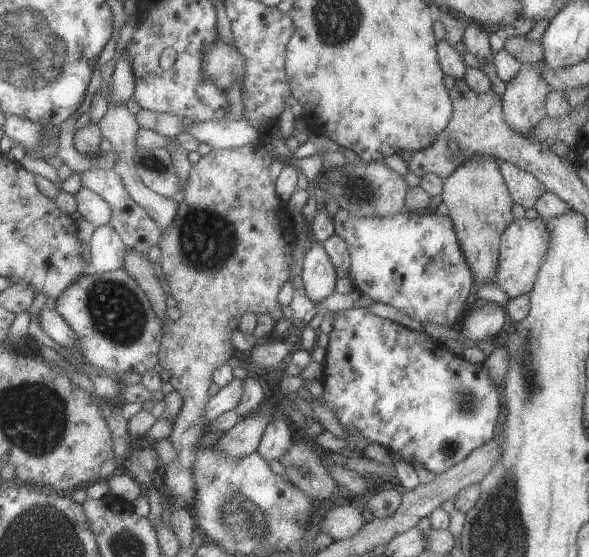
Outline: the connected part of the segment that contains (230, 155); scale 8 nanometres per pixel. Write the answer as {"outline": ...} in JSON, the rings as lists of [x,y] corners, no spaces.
{"outline":[[[251,143],[237,149],[213,149],[193,166],[185,195],[180,202],[177,221],[164,233],[160,243],[163,271],[182,312],[179,319],[169,319],[164,325],[166,334],[160,362],[172,374],[172,385],[185,397],[175,433],[169,439],[178,450],[178,459],[172,465],[163,467],[166,485],[179,504],[193,503],[198,499],[195,467],[201,439],[210,426],[207,423],[207,409],[213,399],[211,385],[215,371],[227,365],[238,349],[235,334],[241,326],[240,321],[247,313],[255,313],[258,317],[265,313],[277,314],[282,292],[291,286],[293,280],[294,253],[299,231],[293,215],[287,209],[287,201],[280,195],[271,177],[274,161],[265,144],[261,147]]]}

